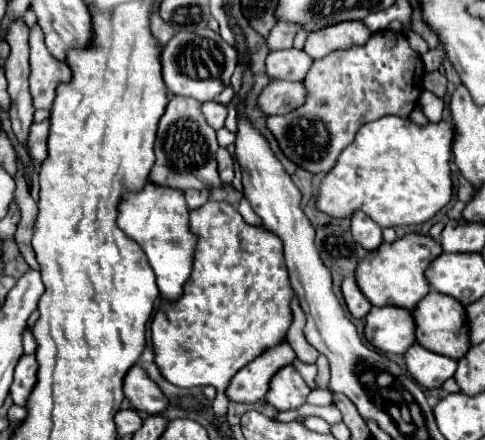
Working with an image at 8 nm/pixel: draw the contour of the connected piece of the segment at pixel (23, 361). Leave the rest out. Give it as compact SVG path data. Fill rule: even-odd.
M23 355L15 367L15 379L11 385L11 399L15 405L25 405L37 381L35 355Z

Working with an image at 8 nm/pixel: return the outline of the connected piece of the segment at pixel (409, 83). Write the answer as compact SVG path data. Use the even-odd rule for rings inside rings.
M379 31L379 33L373 33L365 45L359 45L347 51L335 51L315 61L307 77L303 79L303 85L307 91L305 103L287 115L269 117L267 127L275 135L283 155L289 161L293 161L297 167L309 173L327 173L335 165L339 153L353 141L361 125L371 123L385 115L397 115L403 119L409 117L409 113L417 105L417 99L423 91L423 75L425 75L423 61L419 53L415 53L409 47L405 35L395 31Z

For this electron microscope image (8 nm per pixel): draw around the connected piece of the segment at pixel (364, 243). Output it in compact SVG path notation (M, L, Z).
M363 211L351 217L351 231L353 231L355 243L359 243L367 251L375 251L383 243L381 227L375 221L371 221Z

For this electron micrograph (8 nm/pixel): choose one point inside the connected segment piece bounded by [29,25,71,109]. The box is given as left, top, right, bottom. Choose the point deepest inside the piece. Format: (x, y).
(46, 72)

